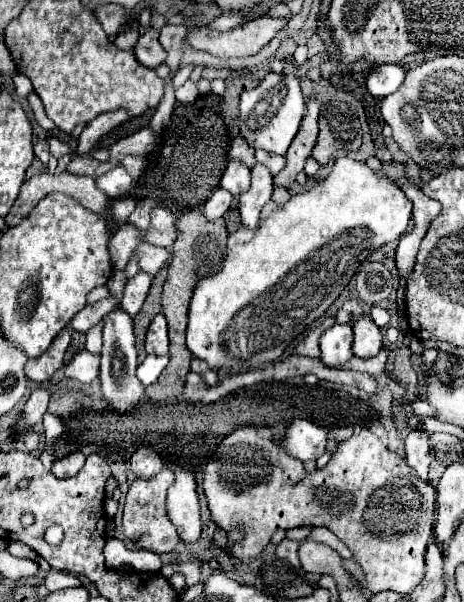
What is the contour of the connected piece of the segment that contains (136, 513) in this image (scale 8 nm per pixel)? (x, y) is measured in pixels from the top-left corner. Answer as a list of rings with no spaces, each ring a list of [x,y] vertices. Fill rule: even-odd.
[[[165,465],[155,477],[151,479],[135,479],[129,485],[127,499],[125,499],[125,509],[123,509],[123,533],[131,541],[135,541],[139,547],[153,553],[171,553],[175,545],[181,541],[177,535],[175,525],[169,521],[167,515],[167,489],[173,485],[175,475],[171,469]]]

